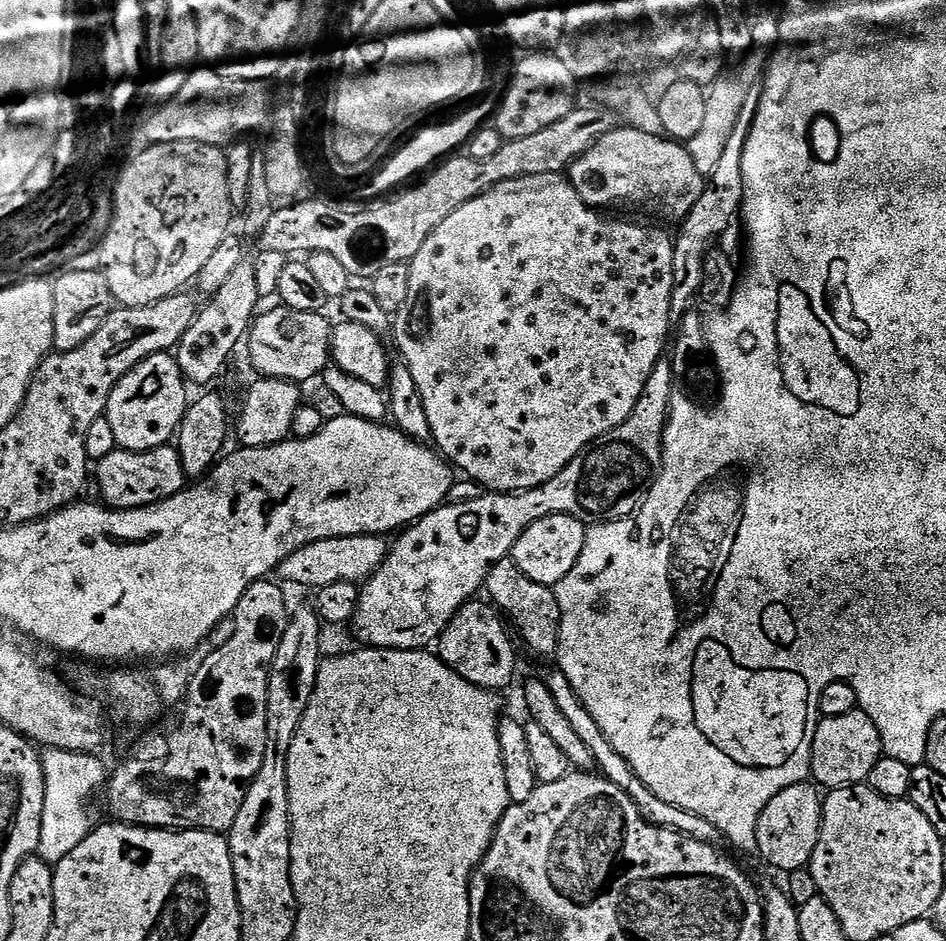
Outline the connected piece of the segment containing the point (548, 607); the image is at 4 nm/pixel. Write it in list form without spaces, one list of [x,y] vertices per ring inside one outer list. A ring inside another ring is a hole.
[[[510,558],[490,570],[486,585],[487,599],[506,617],[513,629],[520,631],[529,650],[536,656],[555,657],[560,650],[560,607],[555,591],[547,584],[526,578]],[[516,627],[516,628],[515,628]]]

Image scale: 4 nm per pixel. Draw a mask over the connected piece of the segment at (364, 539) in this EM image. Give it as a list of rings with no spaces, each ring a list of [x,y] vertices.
[[[343,536],[314,542],[310,546],[304,546],[280,564],[279,579],[285,585],[297,584],[300,588],[312,588],[311,590],[334,586],[336,582],[360,584],[369,580],[383,566],[384,559],[390,551],[389,541],[386,541],[384,536]]]

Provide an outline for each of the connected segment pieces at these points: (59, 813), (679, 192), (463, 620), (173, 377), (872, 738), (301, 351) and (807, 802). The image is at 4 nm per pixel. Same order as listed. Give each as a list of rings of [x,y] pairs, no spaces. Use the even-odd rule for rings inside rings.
[[[44,748],[42,759],[44,762],[44,810],[42,812],[42,830],[40,831],[39,859],[53,866],[60,863],[80,842],[92,832],[94,821],[88,813],[88,803],[96,791],[103,789],[106,784],[104,764],[101,757],[87,752],[67,752],[61,748]]]
[[[617,126],[610,134],[598,138],[586,154],[573,162],[566,176],[580,197],[597,210],[608,210],[611,204],[629,204],[675,222],[686,219],[694,209],[706,181],[706,177],[698,174],[698,166],[694,166],[694,158],[690,158],[683,143],[642,134],[642,130],[627,126]]]
[[[469,600],[460,607],[458,614],[454,614],[439,638],[438,655],[446,666],[450,666],[450,670],[466,678],[466,682],[479,688],[497,690],[511,682],[516,672],[516,652],[508,637],[510,628],[505,617],[491,603],[481,600]]]
[[[159,352],[130,370],[114,386],[108,399],[106,419],[119,447],[131,452],[149,452],[169,443],[179,433],[190,403],[189,385],[175,355]]]
[[[857,710],[841,714],[839,718],[823,718],[817,723],[812,739],[811,779],[817,785],[825,784],[828,790],[863,785],[870,770],[880,761],[883,750],[878,726],[874,726],[866,713]]]
[[[276,306],[273,312],[257,315],[251,332],[246,337],[246,349],[252,355],[252,364],[257,368],[261,377],[270,380],[291,380],[294,384],[307,385],[307,380],[312,380],[321,375],[329,367],[332,358],[332,330],[333,321],[327,320],[324,312],[307,312]]]
[[[808,782],[790,786],[786,790],[782,790],[782,794],[770,798],[766,810],[762,810],[762,814],[758,818],[758,830],[756,831],[758,853],[761,857],[764,856],[766,863],[781,868],[781,873],[787,874],[792,871],[807,869],[812,863],[814,846],[818,846],[818,838],[820,837],[820,814],[822,811],[822,796],[821,793],[818,794],[815,790],[817,791]]]

